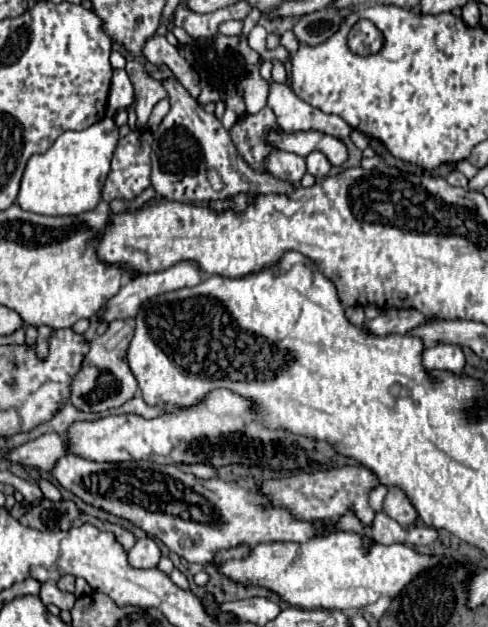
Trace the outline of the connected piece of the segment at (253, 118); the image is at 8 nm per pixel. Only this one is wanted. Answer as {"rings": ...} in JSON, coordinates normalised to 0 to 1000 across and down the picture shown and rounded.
{"rings":[[[551,169],[531,175],[527,182],[498,182],[473,204],[473,223],[482,226],[494,252],[523,271],[543,274],[543,255],[564,239],[564,233],[547,223],[547,214],[568,207],[564,182]]]}

